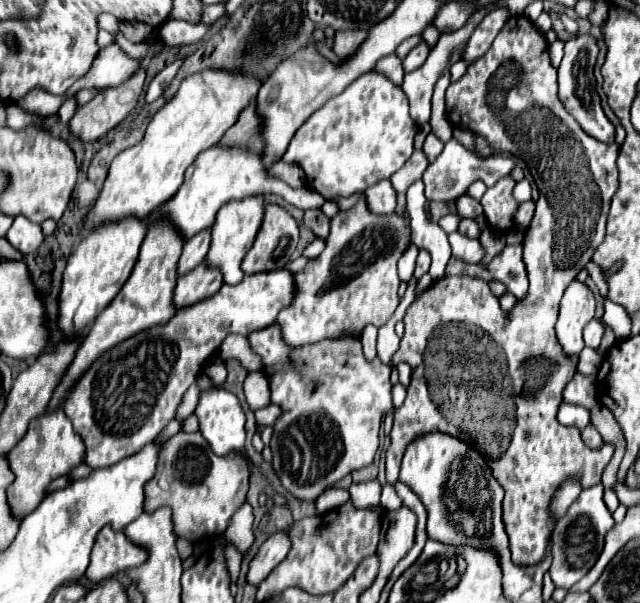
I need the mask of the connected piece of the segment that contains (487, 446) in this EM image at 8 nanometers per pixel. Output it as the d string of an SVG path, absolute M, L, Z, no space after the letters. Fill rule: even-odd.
M511 16L499 34L501 36L495 38L493 48L489 48L481 60L469 66L461 80L447 88L447 120L461 130L483 136L493 152L507 150L507 154L525 160L531 170L531 176L539 188L539 200L535 216L523 238L523 258L529 270L529 292L525 300L515 302L511 312L505 312L483 280L475 280L475 276L443 276L441 280L435 280L435 284L431 284L419 298L415 298L403 318L405 334L401 338L401 346L393 354L393 362L407 362L413 374L405 402L395 410L391 444L385 452L385 470L387 482L395 484L399 480L405 448L415 438L439 430L439 426L443 426L445 434L457 436L469 446L477 448L477 452L481 452L489 464L495 480L505 490L503 522L509 536L513 562L527 566L537 564L545 554L545 542L551 532L547 506L555 488L567 476L579 476L583 488L601 482L601 472L613 454L611 444L604 444L597 450L585 448L579 428L557 422L557 410L563 402L565 384L569 384L569 380L577 374L579 358L565 356L565 352L561 352L561 344L555 340L555 322L565 288L583 270L585 262L591 260L595 248L605 238L611 196L619 184L615 160L620 146L603 144L587 136L575 118L563 108L561 100L557 98L557 68L549 58L549 42L527 16ZM491 376L509 376L509 382L505 380L505 386L491 388Z

